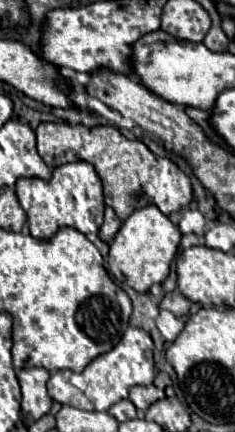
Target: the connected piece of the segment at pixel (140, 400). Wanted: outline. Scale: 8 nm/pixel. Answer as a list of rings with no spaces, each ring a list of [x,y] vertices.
[[[133,386],[129,390],[129,400],[141,408],[141,410],[147,410],[153,402],[165,398],[165,392],[156,386]]]

